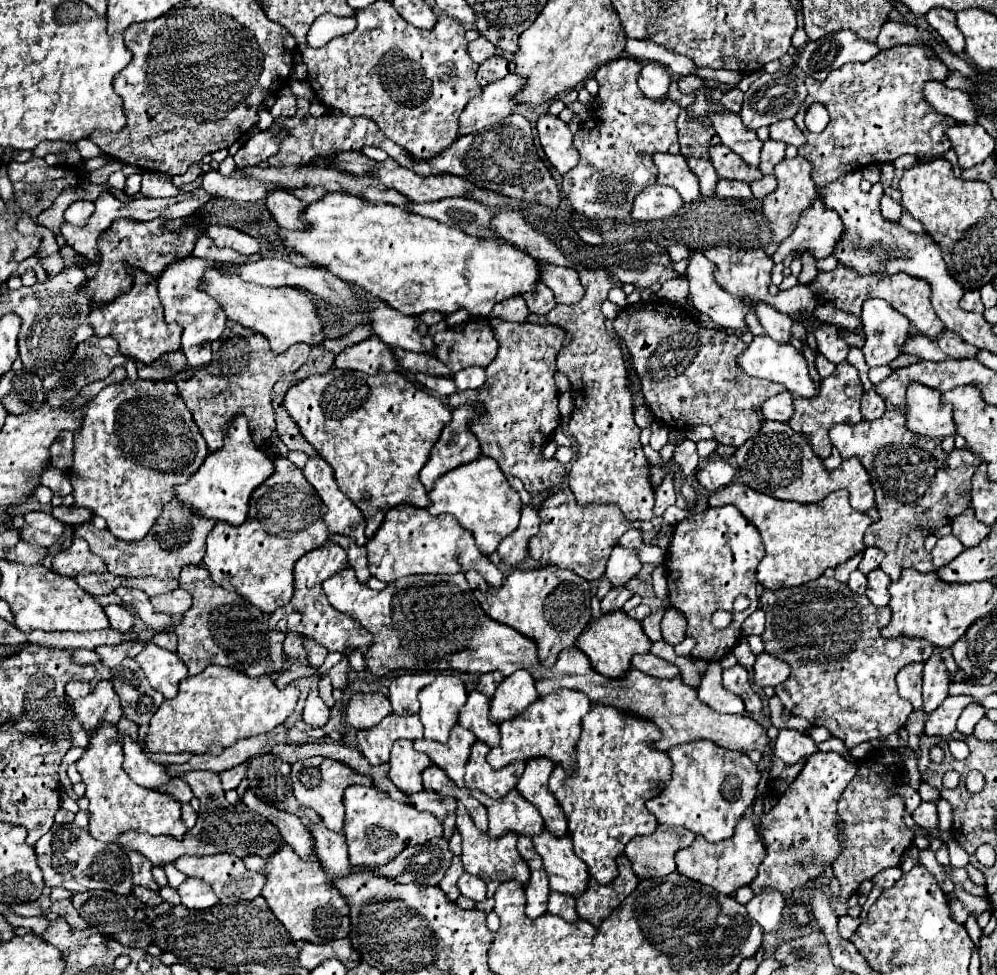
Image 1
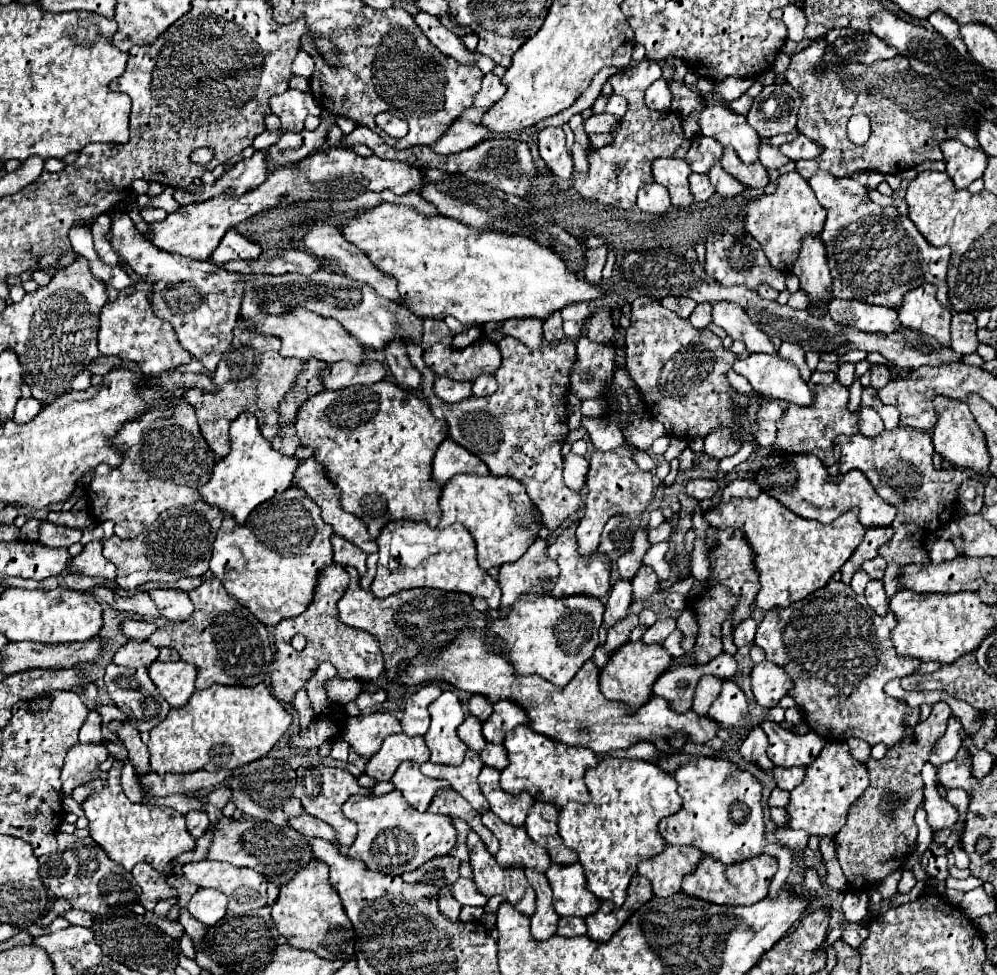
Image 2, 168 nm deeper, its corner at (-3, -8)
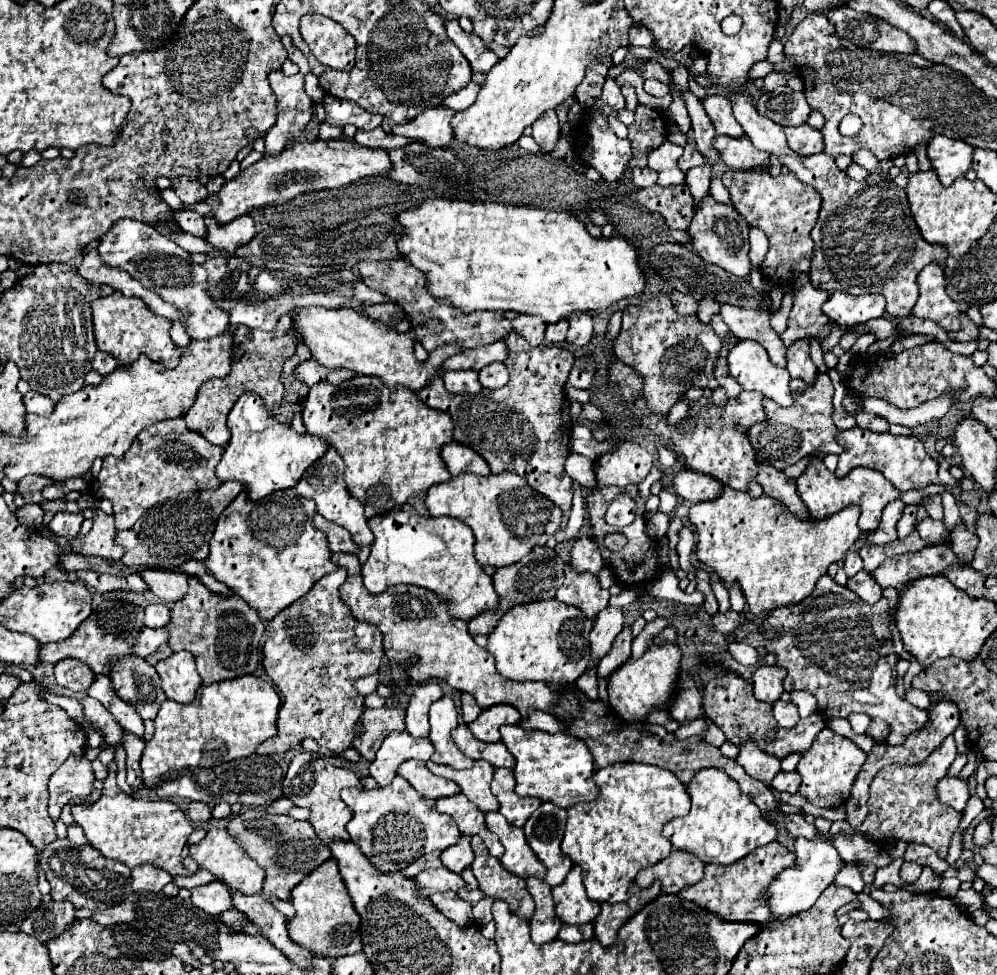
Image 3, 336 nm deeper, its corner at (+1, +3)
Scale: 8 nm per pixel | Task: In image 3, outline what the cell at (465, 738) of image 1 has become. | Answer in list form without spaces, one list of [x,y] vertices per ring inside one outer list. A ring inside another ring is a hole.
[[[433,761],[427,763],[431,773],[437,773],[445,779],[455,781],[461,787],[461,793],[467,795],[483,813],[495,811],[499,807],[497,799],[491,793],[491,777],[493,767],[487,761],[475,761],[473,769],[449,769],[449,765],[437,765]]]

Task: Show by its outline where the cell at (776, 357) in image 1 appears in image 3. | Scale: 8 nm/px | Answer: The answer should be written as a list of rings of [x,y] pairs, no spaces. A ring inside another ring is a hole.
[[[739,341],[727,357],[731,375],[747,391],[759,391],[765,397],[777,401],[781,407],[793,405],[789,389],[791,375],[779,365],[771,365],[765,347],[757,341]]]

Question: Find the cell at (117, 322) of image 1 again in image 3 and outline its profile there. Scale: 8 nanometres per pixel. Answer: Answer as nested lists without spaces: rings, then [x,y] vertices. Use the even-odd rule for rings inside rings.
[[[115,291],[109,297],[95,299],[91,309],[97,347],[105,353],[111,353],[119,365],[129,365],[139,355],[147,355],[151,361],[157,361],[167,369],[173,369],[179,363],[179,345],[175,345],[169,337],[173,323],[169,323],[167,317],[157,317],[157,313],[153,313],[139,297],[123,297],[123,293]]]

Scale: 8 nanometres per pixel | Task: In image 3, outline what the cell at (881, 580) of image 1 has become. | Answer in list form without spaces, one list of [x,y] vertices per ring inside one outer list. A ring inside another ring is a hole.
[[[861,571],[861,573],[857,573],[855,577],[851,577],[849,581],[847,581],[847,587],[851,589],[851,591],[855,591],[865,603],[869,603],[869,605],[873,605],[873,603],[877,603],[879,599],[881,599],[881,585],[877,585],[877,581],[873,581],[873,577],[869,575],[869,573],[865,573],[865,571]]]

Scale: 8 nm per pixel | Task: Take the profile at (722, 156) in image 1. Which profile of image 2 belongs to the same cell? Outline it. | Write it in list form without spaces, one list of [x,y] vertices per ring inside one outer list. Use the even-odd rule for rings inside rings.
[[[723,148],[721,164],[731,176],[735,176],[747,188],[765,188],[769,184],[767,170],[759,162],[745,164],[743,160],[739,160],[733,148]]]

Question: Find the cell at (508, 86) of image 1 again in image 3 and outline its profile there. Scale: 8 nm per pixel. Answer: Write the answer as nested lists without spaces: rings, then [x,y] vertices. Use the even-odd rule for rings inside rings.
[[[443,105],[431,107],[419,113],[413,121],[395,125],[393,133],[415,139],[415,141],[425,141],[429,147],[447,147],[455,139],[453,127],[451,127],[453,115],[455,111],[445,109]]]

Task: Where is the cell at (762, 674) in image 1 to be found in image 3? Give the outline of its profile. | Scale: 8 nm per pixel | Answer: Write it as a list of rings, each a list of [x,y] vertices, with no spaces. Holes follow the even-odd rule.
[[[761,665],[753,673],[753,695],[759,701],[775,703],[779,695],[783,693],[783,679],[785,679],[785,669],[775,667],[775,665]]]

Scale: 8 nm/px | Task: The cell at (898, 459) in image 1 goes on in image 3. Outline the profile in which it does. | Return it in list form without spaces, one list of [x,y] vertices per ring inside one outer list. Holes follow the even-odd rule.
[[[853,427],[853,429],[841,431],[839,439],[845,451],[839,455],[839,465],[835,471],[837,477],[847,475],[853,467],[869,467],[883,473],[883,477],[891,481],[893,487],[901,493],[909,489],[925,489],[931,483],[939,483],[937,479],[939,463],[927,455],[923,447],[923,439],[917,435],[897,437],[891,433],[875,433],[875,431]]]

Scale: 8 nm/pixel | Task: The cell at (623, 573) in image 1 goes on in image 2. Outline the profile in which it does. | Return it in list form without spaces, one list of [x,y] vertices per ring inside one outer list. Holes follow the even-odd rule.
[[[619,580],[609,596],[607,596],[607,610],[605,610],[605,628],[609,630],[611,626],[617,624],[617,620],[623,620],[627,616],[627,608],[631,604],[631,582],[629,580]]]

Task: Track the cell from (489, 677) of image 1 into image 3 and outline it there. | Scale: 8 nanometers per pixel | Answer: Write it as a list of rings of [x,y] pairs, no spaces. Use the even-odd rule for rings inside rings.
[[[463,693],[461,695],[461,715],[463,715],[463,721],[471,723],[479,713],[481,713],[481,707],[477,705],[475,697],[469,695],[469,693]]]

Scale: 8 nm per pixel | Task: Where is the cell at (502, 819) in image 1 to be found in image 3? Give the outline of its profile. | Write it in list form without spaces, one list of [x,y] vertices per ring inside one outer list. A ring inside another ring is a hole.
[[[499,811],[485,813],[485,821],[489,831],[493,831],[499,837],[501,845],[505,847],[501,865],[509,873],[519,877],[545,877],[545,865],[541,865],[533,849],[529,849],[521,827],[509,825]]]

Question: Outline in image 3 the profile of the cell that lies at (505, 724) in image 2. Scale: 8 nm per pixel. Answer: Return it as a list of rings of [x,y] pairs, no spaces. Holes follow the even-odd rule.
[[[491,705],[489,709],[483,709],[481,715],[469,723],[471,733],[485,743],[495,743],[499,741],[499,727],[501,725],[517,725],[521,721],[521,715],[517,713],[517,709],[513,709],[513,705]]]

